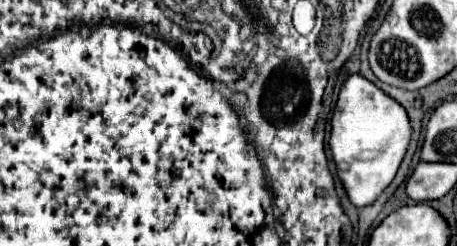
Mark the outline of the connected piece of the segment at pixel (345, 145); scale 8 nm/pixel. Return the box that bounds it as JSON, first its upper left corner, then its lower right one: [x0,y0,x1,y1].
[330,73,412,207]

